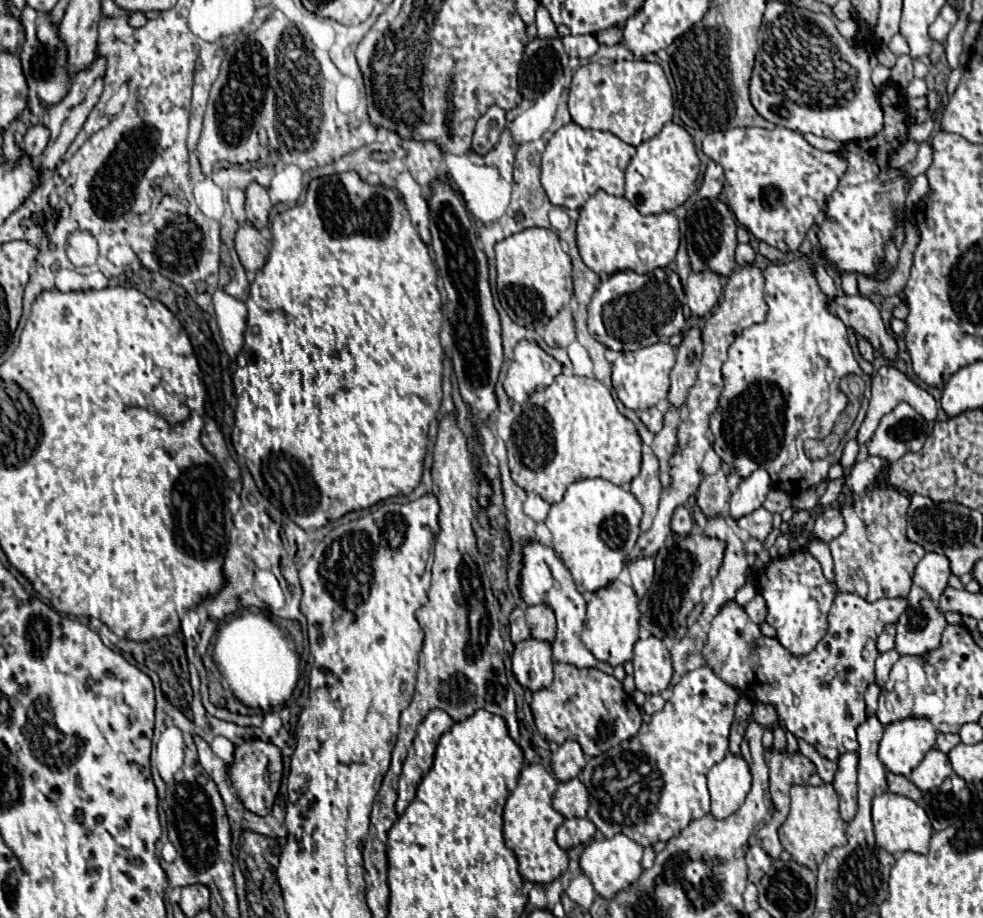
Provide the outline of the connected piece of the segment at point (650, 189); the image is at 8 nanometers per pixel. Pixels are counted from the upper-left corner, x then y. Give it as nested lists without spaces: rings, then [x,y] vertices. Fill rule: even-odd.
[[[666,123],[656,137],[636,147],[636,155],[630,159],[626,167],[624,197],[642,215],[654,215],[664,211],[672,213],[696,191],[694,183],[696,183],[698,171],[700,171],[700,159],[696,155],[696,147],[690,133],[676,123]]]

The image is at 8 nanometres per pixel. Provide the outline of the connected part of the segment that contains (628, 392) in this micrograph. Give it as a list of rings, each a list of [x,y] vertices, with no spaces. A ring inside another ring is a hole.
[[[656,343],[638,351],[624,351],[612,365],[612,385],[626,409],[644,411],[666,399],[670,389],[670,369],[674,365],[674,349],[668,343]]]

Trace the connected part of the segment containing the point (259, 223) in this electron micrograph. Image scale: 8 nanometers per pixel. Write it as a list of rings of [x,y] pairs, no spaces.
[[[250,183],[246,189],[246,217],[256,229],[268,225],[270,207],[272,203],[268,199],[268,189],[258,183]]]

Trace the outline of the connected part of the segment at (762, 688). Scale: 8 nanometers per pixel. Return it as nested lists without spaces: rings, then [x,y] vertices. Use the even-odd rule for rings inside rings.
[[[838,593],[828,615],[828,633],[820,645],[804,657],[794,657],[776,639],[764,637],[760,627],[732,599],[712,619],[702,653],[706,665],[742,697],[772,705],[778,711],[778,727],[808,741],[824,757],[838,761],[842,753],[856,753],[858,749],[856,727],[867,717],[864,693],[874,681],[876,637],[904,609],[906,599],[902,597],[868,603],[854,593]]]

